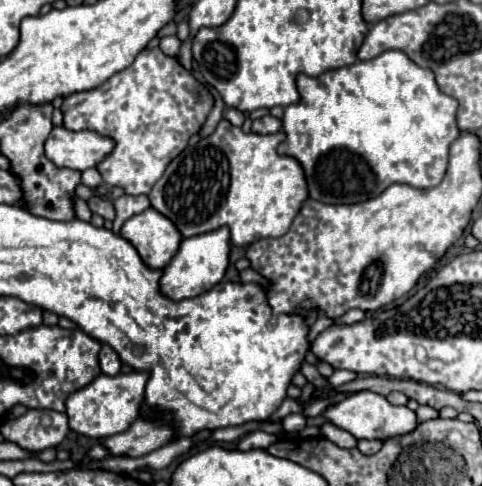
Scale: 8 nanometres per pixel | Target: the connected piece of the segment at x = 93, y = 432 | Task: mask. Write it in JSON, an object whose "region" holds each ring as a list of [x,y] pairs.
{"region":[[[118,373],[114,377],[98,375],[90,385],[74,391],[66,399],[66,415],[70,419],[70,429],[78,435],[92,439],[110,437],[126,431],[140,417],[140,403],[144,399],[144,385],[148,373]]]}

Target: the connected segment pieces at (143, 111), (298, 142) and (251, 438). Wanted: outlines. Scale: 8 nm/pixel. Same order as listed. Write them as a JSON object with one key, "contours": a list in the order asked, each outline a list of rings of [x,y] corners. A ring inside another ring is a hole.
{"contours":[[[[142,49],[136,61],[112,75],[92,91],[64,99],[64,127],[70,131],[92,129],[116,141],[114,153],[98,167],[104,183],[122,187],[128,195],[146,195],[162,177],[166,165],[186,149],[188,139],[200,131],[212,109],[210,91],[198,83],[174,57],[156,49]]],[[[384,51],[374,59],[358,61],[318,77],[300,73],[296,85],[300,101],[284,107],[282,131],[286,139],[278,145],[278,153],[294,157],[302,165],[312,199],[322,203],[362,203],[378,197],[392,183],[428,189],[444,179],[448,149],[462,133],[456,125],[458,101],[442,93],[434,81],[434,73],[418,67],[406,53]]],[[[256,430],[248,433],[238,441],[238,451],[248,451],[256,448],[267,449],[276,441],[277,437],[275,435],[268,434],[263,430]]]]}

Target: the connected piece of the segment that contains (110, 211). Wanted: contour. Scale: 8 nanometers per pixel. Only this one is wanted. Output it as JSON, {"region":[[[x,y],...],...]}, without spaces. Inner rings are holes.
{"region":[[[92,197],[92,199],[88,201],[88,205],[90,205],[92,213],[98,213],[98,215],[102,215],[104,219],[114,221],[114,217],[116,217],[116,209],[114,209],[112,201],[108,201],[108,199],[100,199],[100,197]]]}

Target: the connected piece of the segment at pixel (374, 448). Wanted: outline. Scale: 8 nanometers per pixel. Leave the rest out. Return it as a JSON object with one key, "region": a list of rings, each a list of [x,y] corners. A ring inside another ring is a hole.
{"region":[[[362,439],[362,441],[358,441],[358,449],[360,449],[364,455],[374,455],[374,453],[378,453],[382,445],[384,445],[382,439],[372,439],[372,441]]]}

